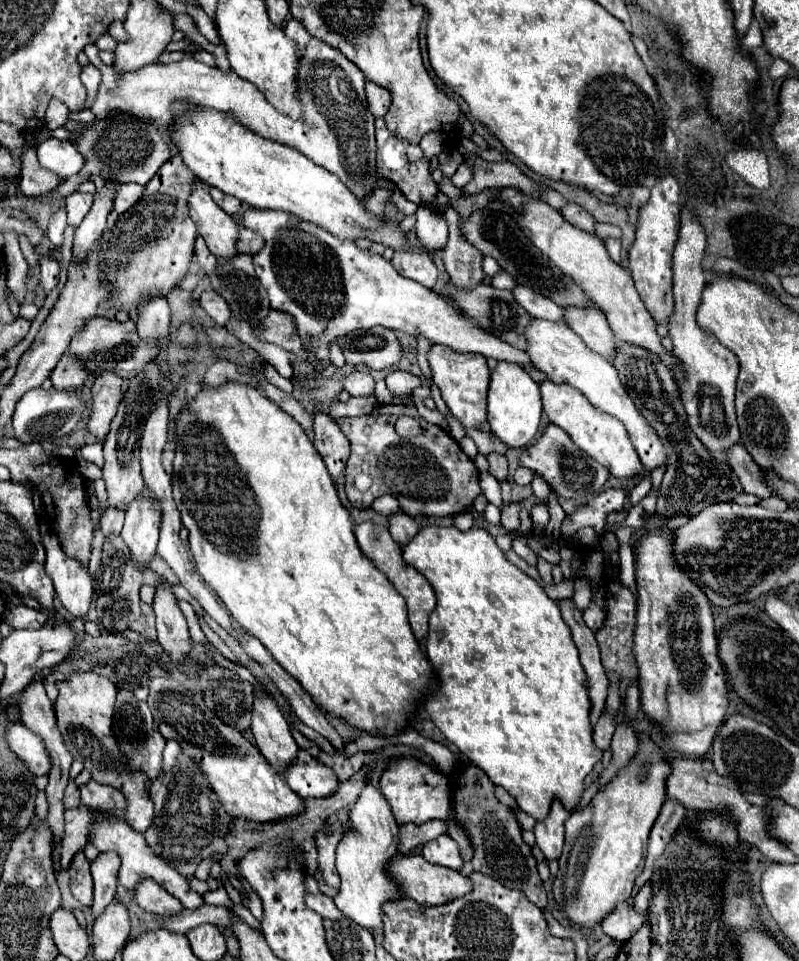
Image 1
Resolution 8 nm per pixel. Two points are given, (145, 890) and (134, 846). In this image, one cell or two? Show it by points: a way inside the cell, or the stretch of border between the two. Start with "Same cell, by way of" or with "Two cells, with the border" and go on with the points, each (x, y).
Two cells, with the border (132, 891), (141, 880), (154, 880), (169, 894), (180, 900), (184, 907)

